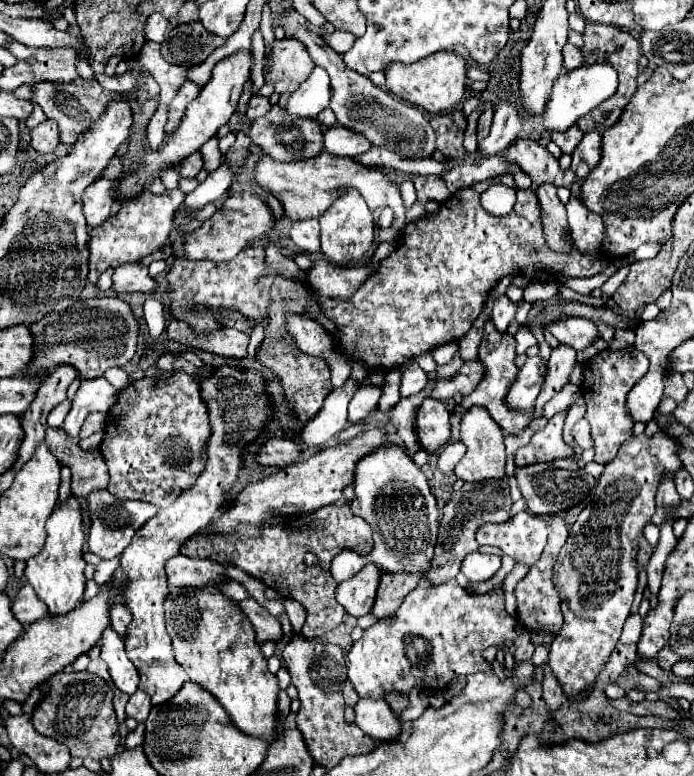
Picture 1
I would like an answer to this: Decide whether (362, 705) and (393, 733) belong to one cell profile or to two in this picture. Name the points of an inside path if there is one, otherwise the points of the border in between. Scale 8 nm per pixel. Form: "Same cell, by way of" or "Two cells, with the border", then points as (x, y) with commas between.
Same cell, by way of (387, 730)

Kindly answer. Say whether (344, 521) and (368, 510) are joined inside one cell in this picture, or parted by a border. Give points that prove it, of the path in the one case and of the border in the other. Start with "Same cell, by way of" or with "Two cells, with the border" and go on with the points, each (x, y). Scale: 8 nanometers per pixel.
Two cells, with the border (348, 503), (353, 514), (363, 518), (363, 520), (366, 520), (371, 525), (374, 538), (374, 546), (369, 555), (358, 555), (353, 552)

